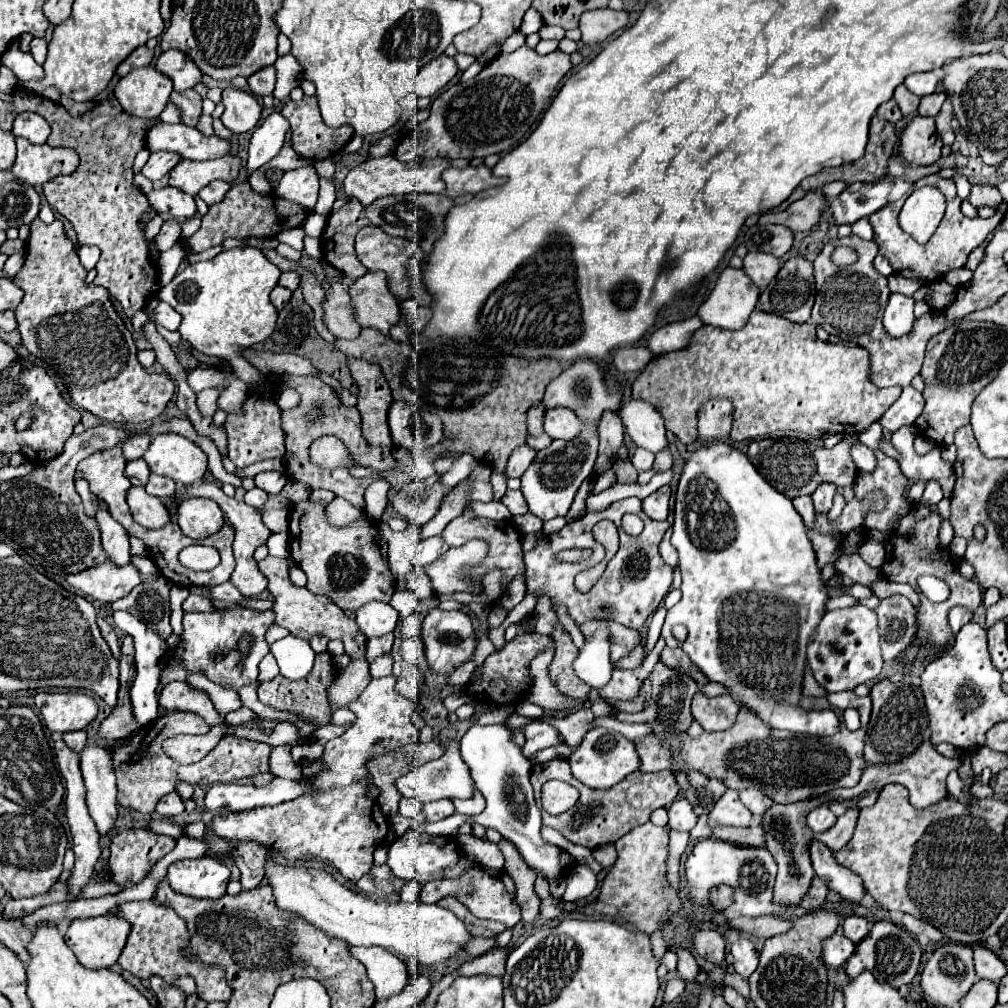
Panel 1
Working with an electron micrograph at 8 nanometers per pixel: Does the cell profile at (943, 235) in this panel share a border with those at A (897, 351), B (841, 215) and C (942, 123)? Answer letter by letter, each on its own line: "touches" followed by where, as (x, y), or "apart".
A: touches (877, 246)
B: touches (878, 209)
C: apart

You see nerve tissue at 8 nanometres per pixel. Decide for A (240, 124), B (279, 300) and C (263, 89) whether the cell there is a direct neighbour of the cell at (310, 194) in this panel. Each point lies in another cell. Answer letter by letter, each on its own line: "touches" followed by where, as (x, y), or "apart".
A: apart
B: apart
C: apart

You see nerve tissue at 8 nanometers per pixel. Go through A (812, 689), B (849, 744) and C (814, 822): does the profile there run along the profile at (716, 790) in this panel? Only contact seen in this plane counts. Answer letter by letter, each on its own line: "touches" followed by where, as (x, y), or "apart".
A: apart
B: touches (707, 775)
C: apart

